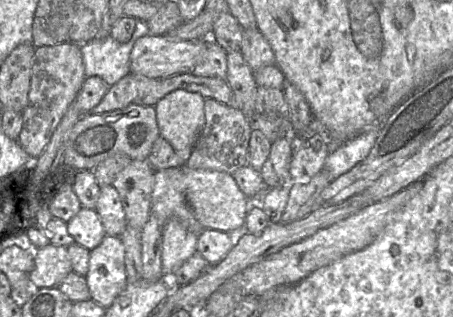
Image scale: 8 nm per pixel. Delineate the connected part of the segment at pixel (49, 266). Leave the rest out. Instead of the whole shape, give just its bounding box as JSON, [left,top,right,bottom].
[30,244,72,288]

